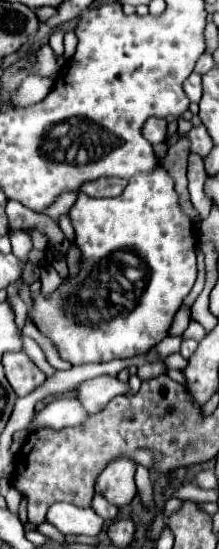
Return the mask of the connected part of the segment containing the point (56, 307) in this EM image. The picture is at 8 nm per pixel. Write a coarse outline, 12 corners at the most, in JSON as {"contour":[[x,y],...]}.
{"contour":[[162,166],[70,210],[28,318],[72,366],[152,350],[198,274]]}

